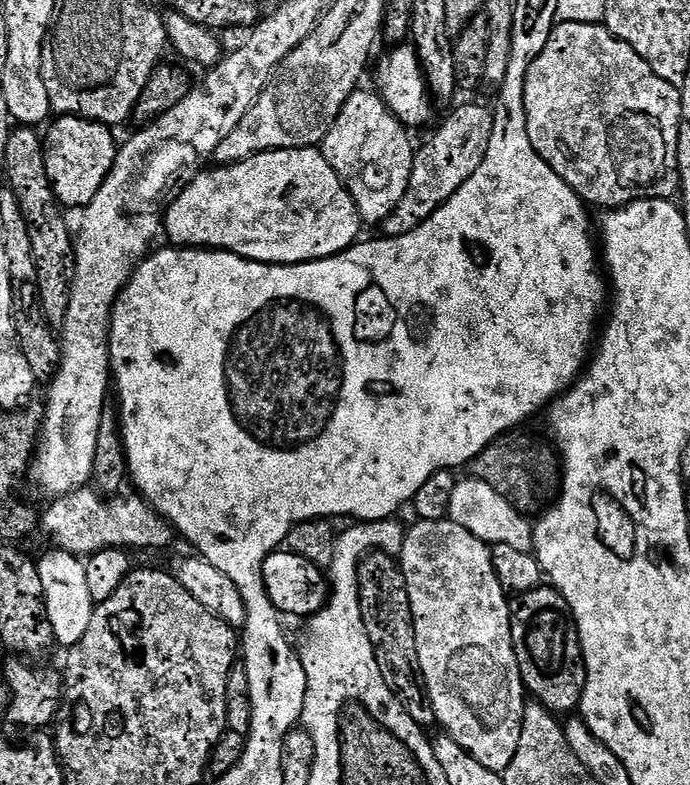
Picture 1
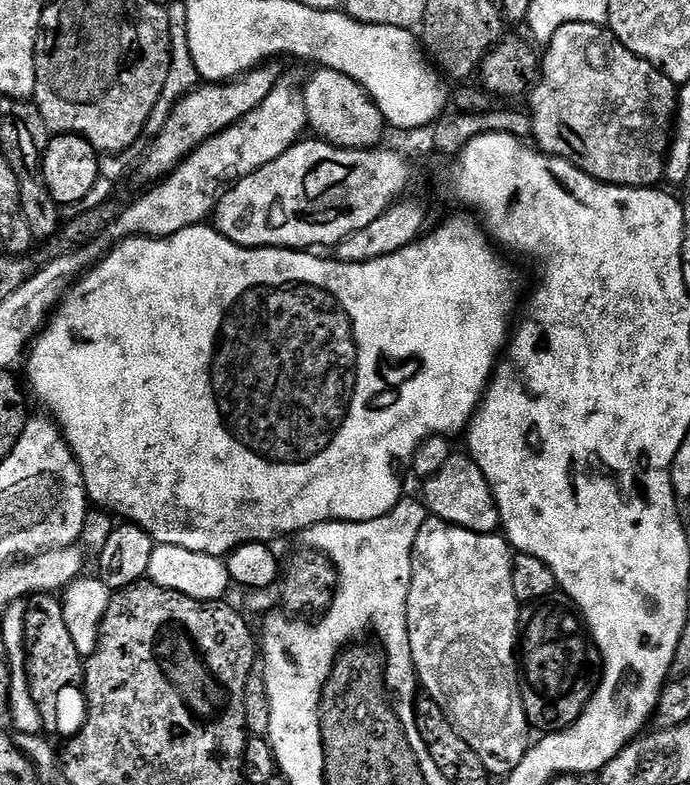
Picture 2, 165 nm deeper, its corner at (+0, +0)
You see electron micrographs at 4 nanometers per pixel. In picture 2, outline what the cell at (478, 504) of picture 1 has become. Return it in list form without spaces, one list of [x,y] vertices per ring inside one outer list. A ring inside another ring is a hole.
[[[449,455],[448,460],[427,477],[423,484],[422,503],[435,519],[445,520],[448,524],[475,532],[495,533],[500,528],[500,515],[492,498],[492,491],[482,470],[478,470],[471,456]]]

